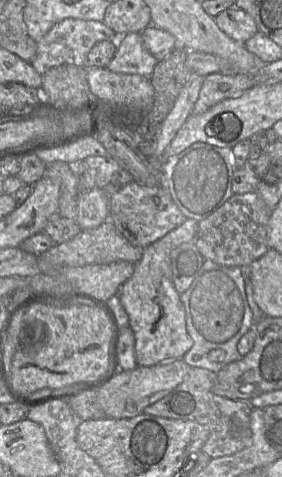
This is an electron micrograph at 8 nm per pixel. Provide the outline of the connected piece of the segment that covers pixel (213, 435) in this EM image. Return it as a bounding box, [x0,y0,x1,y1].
[143,367,252,458]

